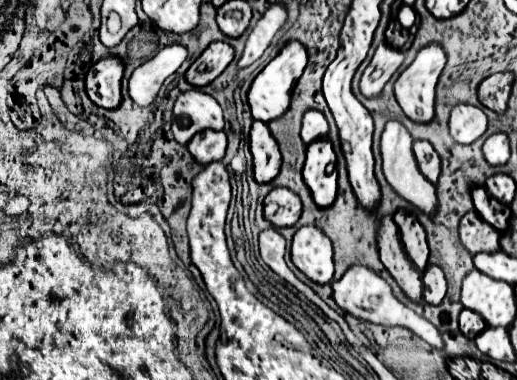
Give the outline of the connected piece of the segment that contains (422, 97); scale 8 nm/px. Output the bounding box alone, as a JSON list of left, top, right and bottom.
[394,43,446,123]

